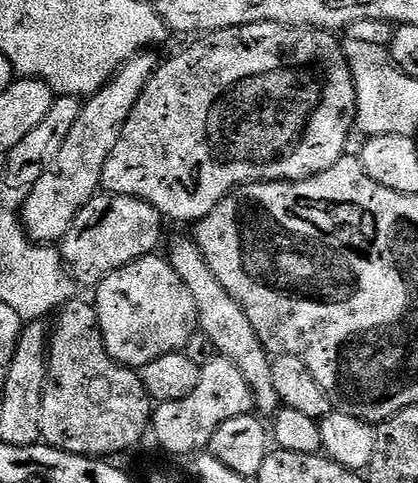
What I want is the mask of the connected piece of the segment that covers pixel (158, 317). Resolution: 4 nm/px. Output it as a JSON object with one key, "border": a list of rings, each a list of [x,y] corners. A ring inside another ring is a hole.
{"border":[[[158,256],[141,257],[120,267],[120,271],[112,271],[112,275],[108,275],[93,290],[92,304],[98,313],[108,355],[112,355],[116,363],[135,371],[169,353],[183,352],[188,339],[198,329],[198,312],[196,303],[192,303],[192,291],[188,291],[188,287],[184,287],[184,279],[172,271],[169,260],[165,256]]]}

